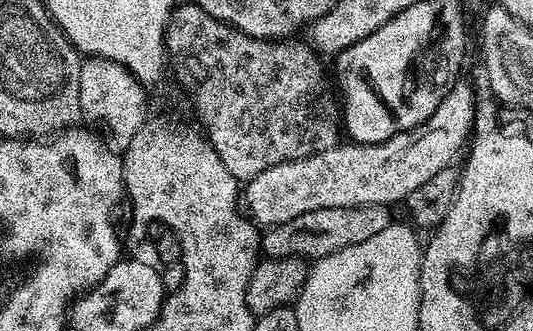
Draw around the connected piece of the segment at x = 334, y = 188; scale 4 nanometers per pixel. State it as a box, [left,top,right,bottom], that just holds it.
[244,81,476,229]

